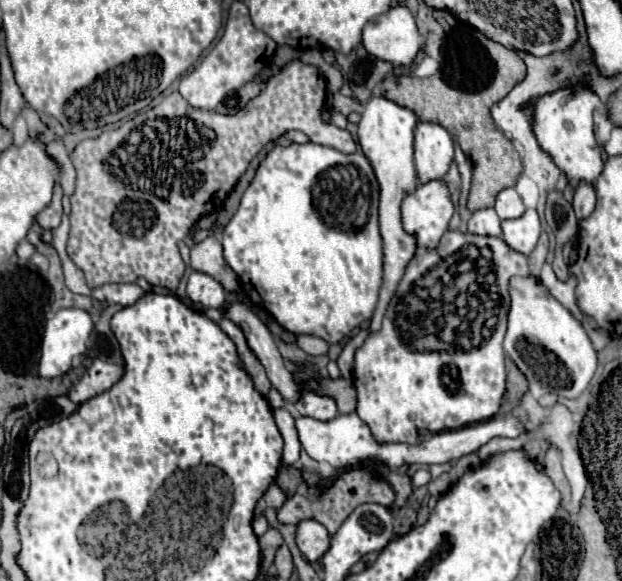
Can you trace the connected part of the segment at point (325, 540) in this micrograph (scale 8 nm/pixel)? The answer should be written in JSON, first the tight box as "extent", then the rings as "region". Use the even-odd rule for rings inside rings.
{"extent":[297,520,331,562],"region":[[[305,520],[297,526],[297,546],[309,562],[317,562],[329,550],[331,538],[323,524]]]}

